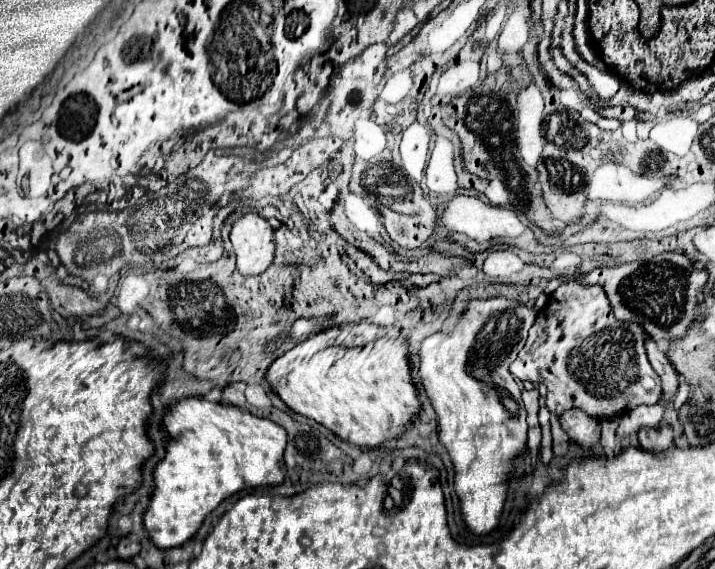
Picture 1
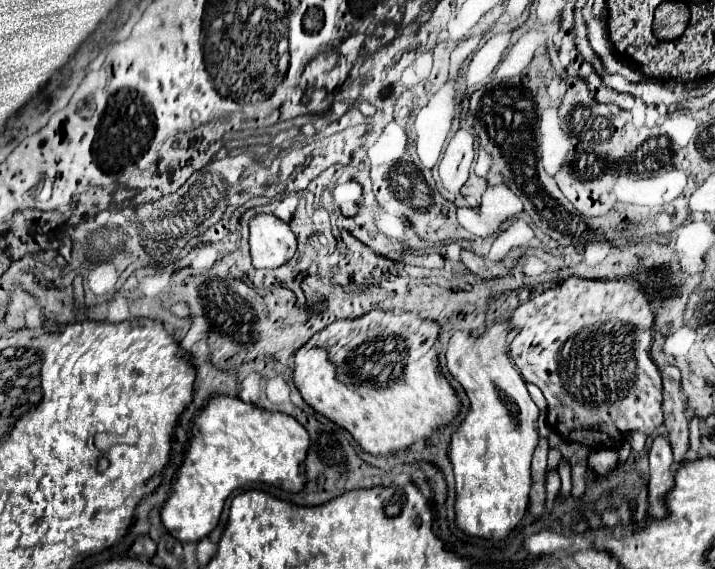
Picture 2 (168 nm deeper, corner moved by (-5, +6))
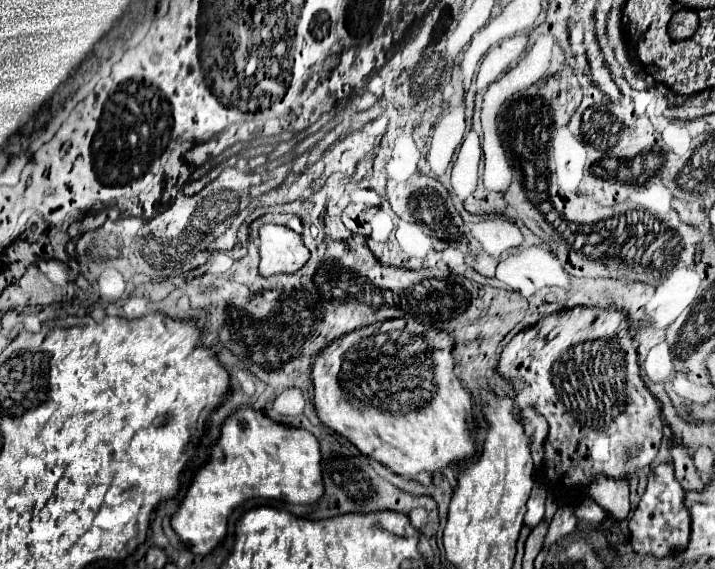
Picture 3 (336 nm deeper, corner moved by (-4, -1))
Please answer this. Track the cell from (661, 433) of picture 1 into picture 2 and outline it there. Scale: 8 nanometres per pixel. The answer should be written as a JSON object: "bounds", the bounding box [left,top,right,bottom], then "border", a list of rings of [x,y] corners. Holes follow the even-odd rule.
{"bounds":[649,436,673,518],"border":[[[653,436],[653,444],[649,450],[649,464],[651,464],[651,478],[649,478],[649,512],[653,516],[663,518],[665,506],[663,496],[673,486],[673,452],[671,444],[665,436]]]}

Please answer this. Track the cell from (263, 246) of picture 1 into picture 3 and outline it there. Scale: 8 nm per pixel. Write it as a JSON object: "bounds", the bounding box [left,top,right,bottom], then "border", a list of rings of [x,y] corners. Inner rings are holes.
{"bounds":[260,225,310,277],"border":[[[284,225],[260,227],[260,273],[264,277],[276,273],[294,273],[310,259],[310,251],[302,235]]]}

